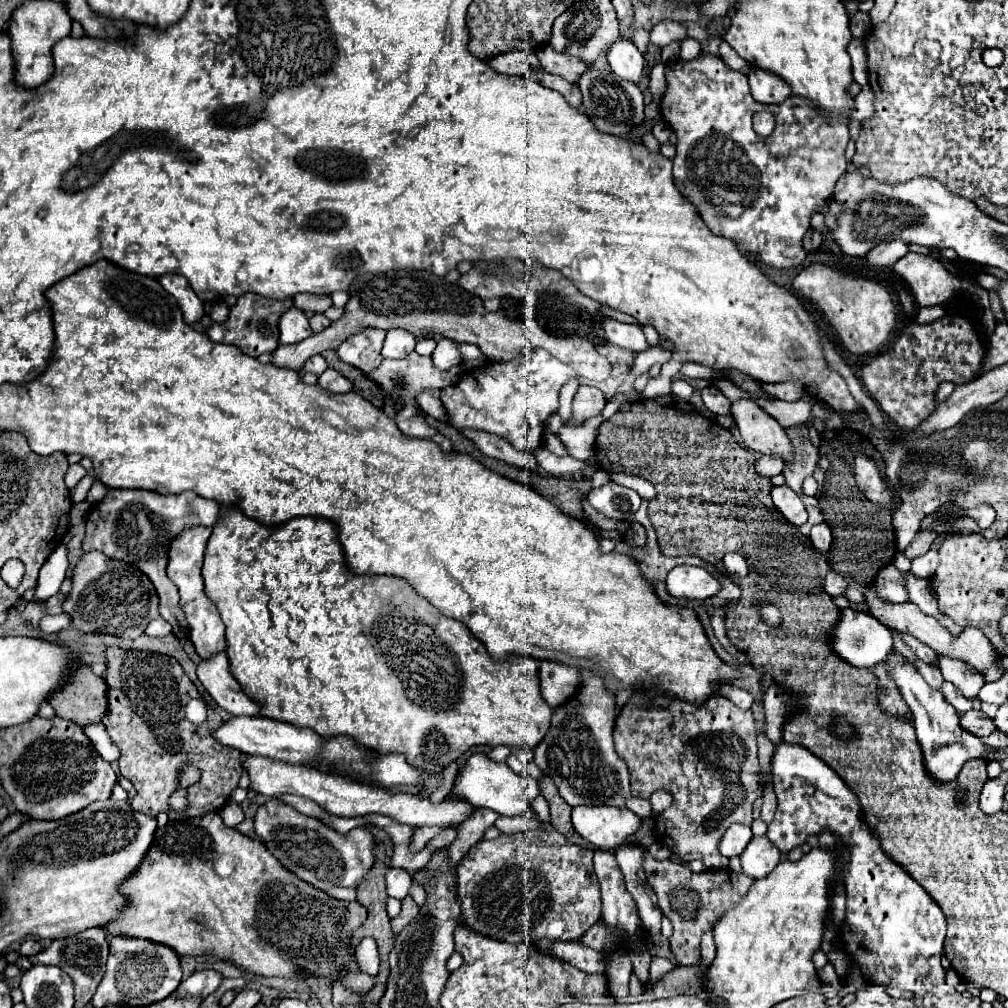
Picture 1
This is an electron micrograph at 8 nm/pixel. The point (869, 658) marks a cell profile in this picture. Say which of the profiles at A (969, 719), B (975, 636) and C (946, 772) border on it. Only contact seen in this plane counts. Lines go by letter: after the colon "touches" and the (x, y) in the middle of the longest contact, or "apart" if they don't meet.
A: apart
B: touches (880, 621)
C: touches (888, 654)

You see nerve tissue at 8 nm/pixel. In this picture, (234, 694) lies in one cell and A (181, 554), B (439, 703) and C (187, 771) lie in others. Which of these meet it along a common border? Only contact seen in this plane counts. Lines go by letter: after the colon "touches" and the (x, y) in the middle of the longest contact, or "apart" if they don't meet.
A: touches (213, 654)
B: touches (240, 685)
C: apart

